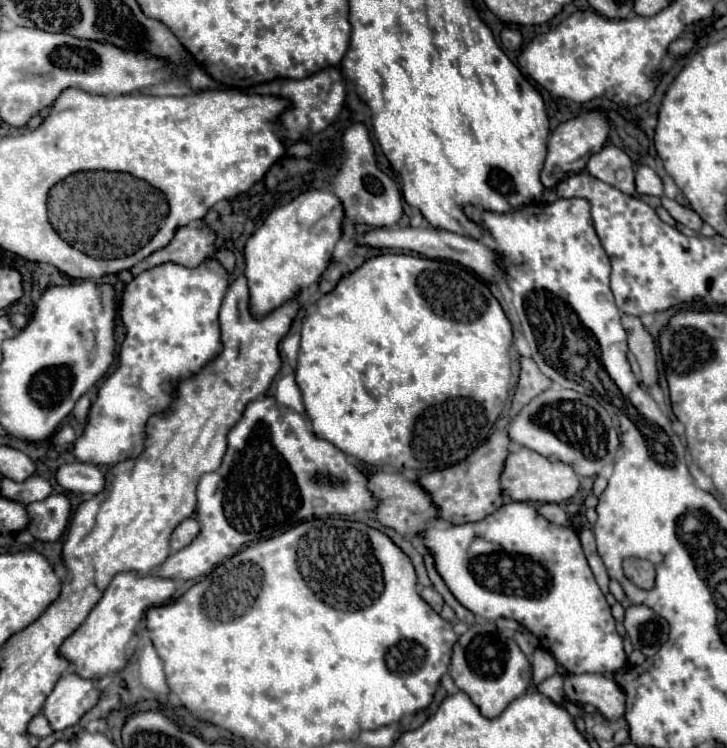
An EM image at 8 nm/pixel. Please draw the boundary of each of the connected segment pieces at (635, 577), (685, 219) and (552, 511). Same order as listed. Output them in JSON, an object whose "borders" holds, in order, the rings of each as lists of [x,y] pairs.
{"borders":[[[[629,557],[623,561],[625,575],[641,589],[651,589],[655,585],[655,567],[647,559]]],[[[661,197],[661,201],[663,201],[663,207],[669,211],[669,215],[671,215],[677,223],[683,223],[685,227],[689,227],[689,229],[693,229],[693,231],[699,231],[699,229],[701,229],[703,221],[701,221],[701,217],[699,217],[693,209],[683,207],[683,205],[679,205],[677,201],[673,201],[673,199],[669,199],[669,197]]],[[[557,503],[541,505],[541,507],[539,507],[539,513],[541,513],[547,521],[551,521],[551,523],[555,523],[555,525],[561,525],[561,527],[567,527],[567,525],[569,525],[569,515],[567,515],[567,511],[565,511],[561,505],[557,505]]]]}

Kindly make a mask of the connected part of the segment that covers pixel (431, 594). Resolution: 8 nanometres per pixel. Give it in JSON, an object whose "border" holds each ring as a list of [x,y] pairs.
{"border":[[[423,587],[423,591],[421,591],[421,597],[439,613],[441,611],[441,607],[443,607],[443,599],[441,599],[441,595],[433,589],[433,587]]]}

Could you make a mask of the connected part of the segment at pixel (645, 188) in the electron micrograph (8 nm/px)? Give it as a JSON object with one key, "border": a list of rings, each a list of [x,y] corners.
{"border":[[[645,165],[639,167],[635,171],[635,181],[637,181],[637,193],[641,193],[641,195],[655,195],[655,197],[663,195],[663,183],[655,175],[653,169],[649,169]]]}

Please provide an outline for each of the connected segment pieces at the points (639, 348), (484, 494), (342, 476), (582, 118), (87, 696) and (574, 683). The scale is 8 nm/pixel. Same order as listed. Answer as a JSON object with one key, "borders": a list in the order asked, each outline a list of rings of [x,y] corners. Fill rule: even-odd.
{"borders":[[[[621,315],[621,325],[627,331],[629,351],[637,357],[637,363],[641,367],[641,381],[645,387],[653,385],[657,381],[657,355],[655,355],[655,339],[653,335],[643,327],[639,317],[633,315]]],[[[509,427],[495,431],[491,435],[491,439],[481,447],[481,451],[473,451],[465,461],[461,461],[453,467],[441,469],[441,471],[421,475],[417,479],[421,489],[431,495],[433,505],[439,509],[439,519],[445,519],[455,525],[469,523],[469,521],[481,521],[503,505],[501,473],[505,469],[505,461],[509,457],[509,449],[511,449],[511,439],[509,439],[507,429]]],[[[275,397],[251,401],[241,421],[229,431],[227,441],[229,445],[221,467],[203,475],[197,485],[201,533],[193,545],[169,555],[155,571],[157,577],[189,581],[211,573],[241,547],[285,533],[307,517],[355,515],[375,509],[365,475],[333,443],[309,431],[297,411],[281,407]],[[313,473],[337,477],[337,487],[313,485]]],[[[587,111],[583,115],[577,115],[565,123],[561,123],[549,137],[547,143],[547,159],[541,171],[541,183],[545,187],[555,187],[559,179],[563,179],[567,173],[581,173],[585,171],[585,165],[593,153],[599,153],[607,141],[609,135],[609,119],[605,111]]],[[[67,673],[57,681],[41,713],[47,717],[53,731],[63,731],[69,725],[75,725],[79,717],[97,703],[97,699],[97,681],[81,679],[75,673]]],[[[601,673],[565,675],[565,697],[579,705],[593,705],[607,721],[617,721],[625,713],[621,687]]]]}

